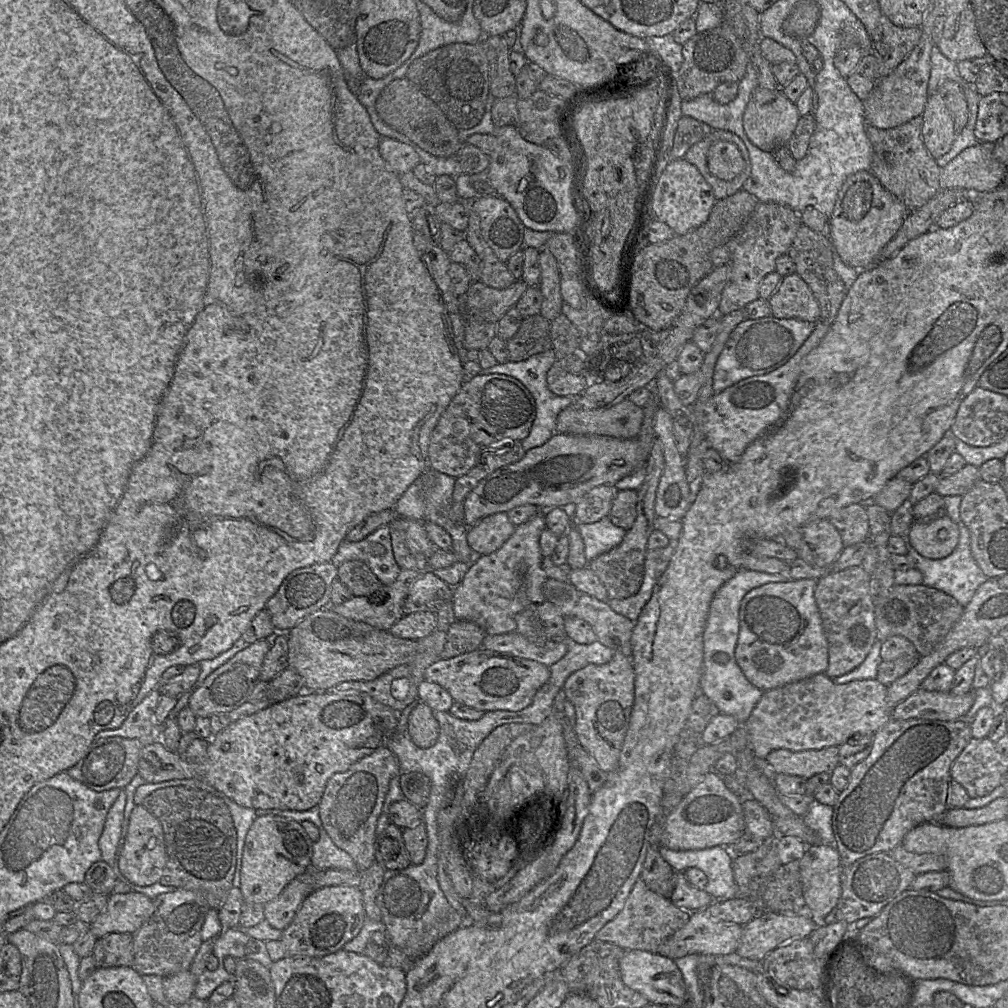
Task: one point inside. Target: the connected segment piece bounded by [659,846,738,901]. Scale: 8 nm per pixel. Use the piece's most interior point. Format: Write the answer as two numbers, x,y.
716,862

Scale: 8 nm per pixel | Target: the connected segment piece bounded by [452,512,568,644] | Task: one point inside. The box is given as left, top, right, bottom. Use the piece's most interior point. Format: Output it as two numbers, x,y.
501,592

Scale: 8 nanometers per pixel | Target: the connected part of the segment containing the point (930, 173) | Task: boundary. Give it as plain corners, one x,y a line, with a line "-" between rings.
922,116
891,129
879,129
867,123
866,133
873,148
870,171
882,186
905,204
909,211
928,203
941,189
941,170
925,147

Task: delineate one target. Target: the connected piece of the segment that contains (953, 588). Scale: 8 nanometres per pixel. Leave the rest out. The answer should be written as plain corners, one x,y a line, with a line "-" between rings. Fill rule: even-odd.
951,495
943,497
946,506
946,513
958,525
959,542
955,550
943,559
929,559
922,557
908,543
907,555
914,560
915,568
923,575
923,584
945,592
955,598
962,606
966,606
973,598
978,587
989,578
984,574
971,551
971,537
968,528
960,516
960,504
962,496

